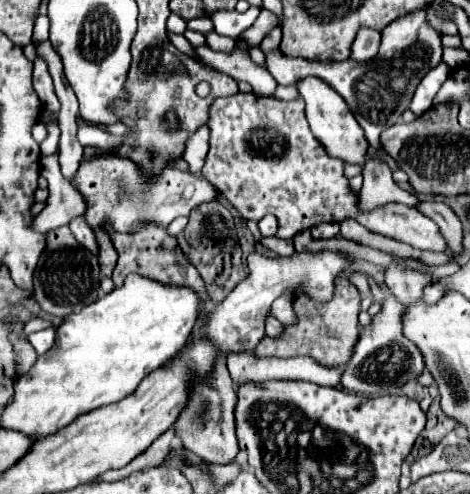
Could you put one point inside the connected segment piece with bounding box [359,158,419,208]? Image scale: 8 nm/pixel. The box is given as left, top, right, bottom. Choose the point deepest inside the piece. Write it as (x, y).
(378, 188)

